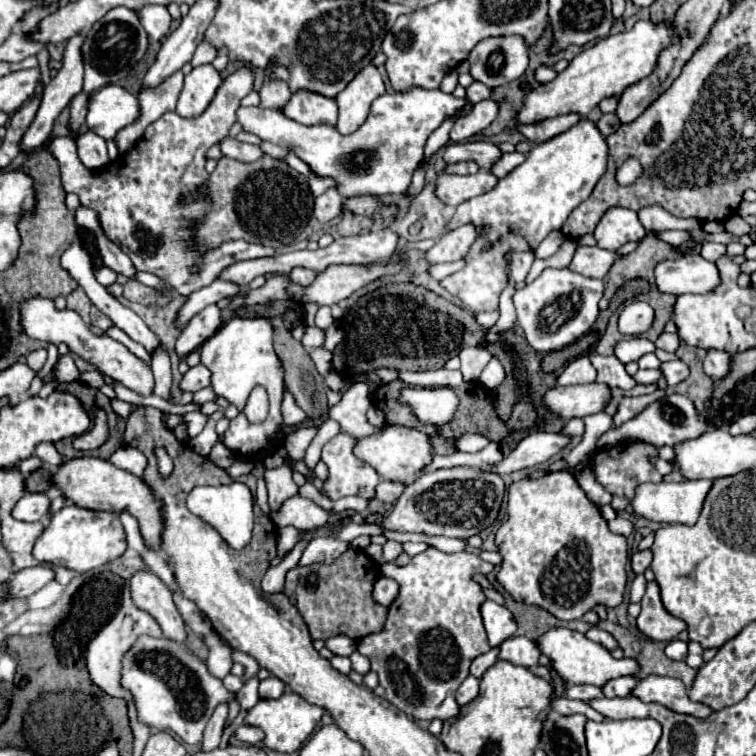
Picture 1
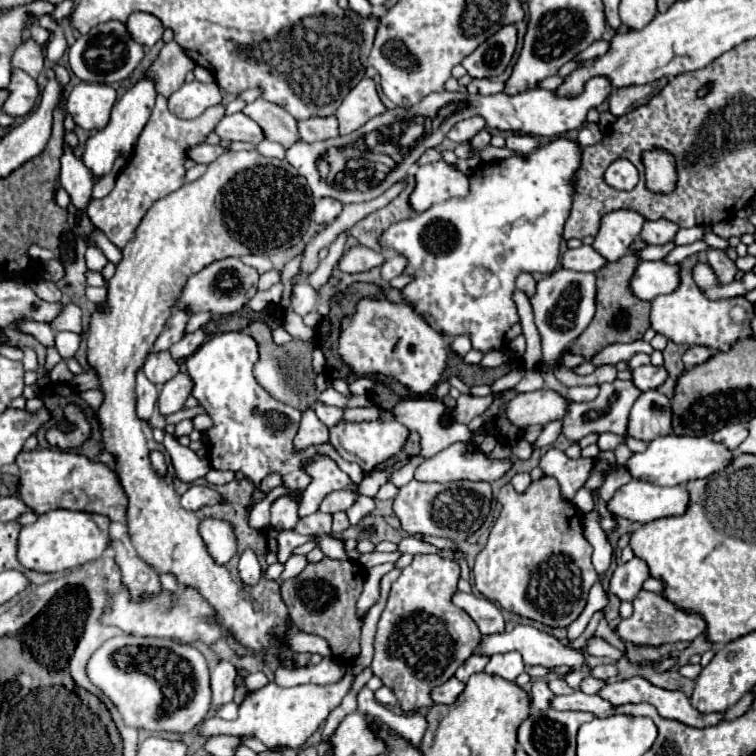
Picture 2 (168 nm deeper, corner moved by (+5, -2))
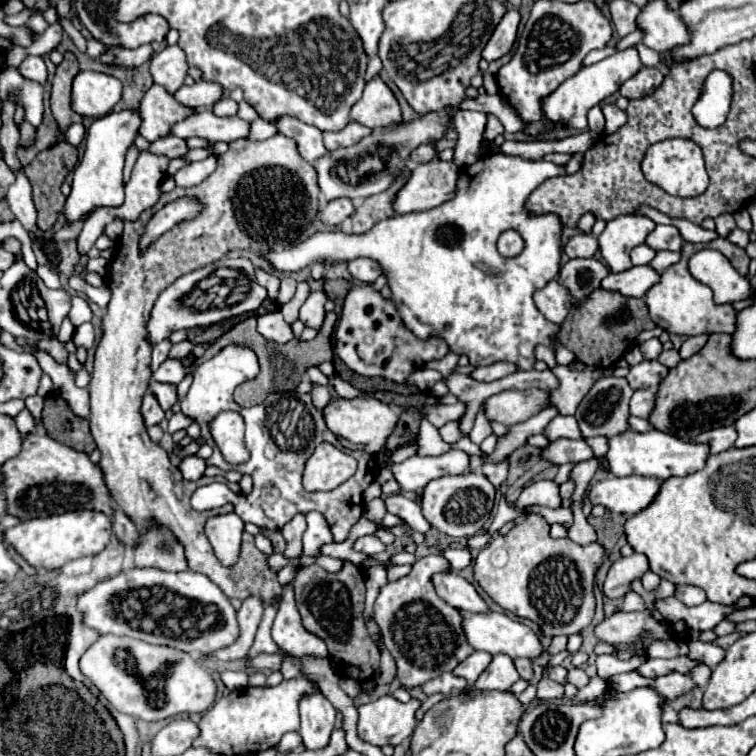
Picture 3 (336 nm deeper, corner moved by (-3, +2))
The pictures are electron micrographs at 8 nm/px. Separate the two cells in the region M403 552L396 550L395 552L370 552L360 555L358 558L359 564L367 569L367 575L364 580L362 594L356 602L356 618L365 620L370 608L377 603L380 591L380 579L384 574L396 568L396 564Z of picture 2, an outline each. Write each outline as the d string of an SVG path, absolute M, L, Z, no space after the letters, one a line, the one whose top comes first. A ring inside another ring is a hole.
M396 550L395 552L391 553L373 551L360 555L358 562L359 564L363 565L363 568L366 569L371 569L374 566L381 565L387 562L392 562L396 565L401 555L403 555L403 552L401 552L400 550Z
M387 562L367 569L363 591L358 598L358 602L356 602L356 618L361 620L367 618L370 608L377 603L381 595L380 579L394 568L396 568L394 563Z

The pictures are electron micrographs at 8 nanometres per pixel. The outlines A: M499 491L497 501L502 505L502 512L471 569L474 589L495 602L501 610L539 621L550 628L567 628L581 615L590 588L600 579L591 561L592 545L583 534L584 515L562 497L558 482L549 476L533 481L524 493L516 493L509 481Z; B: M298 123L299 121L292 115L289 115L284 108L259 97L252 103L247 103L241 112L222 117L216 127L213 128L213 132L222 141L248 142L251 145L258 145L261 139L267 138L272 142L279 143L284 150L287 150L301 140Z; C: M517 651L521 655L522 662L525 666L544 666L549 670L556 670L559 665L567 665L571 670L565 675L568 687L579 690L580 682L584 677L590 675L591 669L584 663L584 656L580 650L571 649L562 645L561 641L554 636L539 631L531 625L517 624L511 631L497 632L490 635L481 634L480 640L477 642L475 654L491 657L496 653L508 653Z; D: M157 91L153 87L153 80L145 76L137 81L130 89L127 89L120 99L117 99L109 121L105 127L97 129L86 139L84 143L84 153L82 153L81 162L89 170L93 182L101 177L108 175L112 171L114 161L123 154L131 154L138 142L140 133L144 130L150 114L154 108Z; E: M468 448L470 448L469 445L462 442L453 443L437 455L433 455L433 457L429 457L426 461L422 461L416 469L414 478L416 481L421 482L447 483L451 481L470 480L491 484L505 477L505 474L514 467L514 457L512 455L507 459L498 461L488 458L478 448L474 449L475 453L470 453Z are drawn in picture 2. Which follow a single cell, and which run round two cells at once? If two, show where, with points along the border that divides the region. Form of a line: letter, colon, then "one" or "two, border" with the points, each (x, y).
A: one
B: two, border (240, 112), (249, 116), (257, 124), (265, 137)
C: one
D: one
E: one

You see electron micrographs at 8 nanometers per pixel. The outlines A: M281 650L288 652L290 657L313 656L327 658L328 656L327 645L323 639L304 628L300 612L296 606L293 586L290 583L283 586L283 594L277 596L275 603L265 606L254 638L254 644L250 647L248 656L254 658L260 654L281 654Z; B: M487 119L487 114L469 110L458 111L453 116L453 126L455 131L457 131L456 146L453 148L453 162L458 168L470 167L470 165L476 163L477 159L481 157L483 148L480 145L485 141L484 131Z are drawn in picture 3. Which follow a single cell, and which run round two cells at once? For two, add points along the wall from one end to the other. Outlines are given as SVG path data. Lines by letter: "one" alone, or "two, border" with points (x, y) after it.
A: two, border (282, 594), (278, 601), (277, 610), (270, 629), (271, 638), (281, 649)
B: one

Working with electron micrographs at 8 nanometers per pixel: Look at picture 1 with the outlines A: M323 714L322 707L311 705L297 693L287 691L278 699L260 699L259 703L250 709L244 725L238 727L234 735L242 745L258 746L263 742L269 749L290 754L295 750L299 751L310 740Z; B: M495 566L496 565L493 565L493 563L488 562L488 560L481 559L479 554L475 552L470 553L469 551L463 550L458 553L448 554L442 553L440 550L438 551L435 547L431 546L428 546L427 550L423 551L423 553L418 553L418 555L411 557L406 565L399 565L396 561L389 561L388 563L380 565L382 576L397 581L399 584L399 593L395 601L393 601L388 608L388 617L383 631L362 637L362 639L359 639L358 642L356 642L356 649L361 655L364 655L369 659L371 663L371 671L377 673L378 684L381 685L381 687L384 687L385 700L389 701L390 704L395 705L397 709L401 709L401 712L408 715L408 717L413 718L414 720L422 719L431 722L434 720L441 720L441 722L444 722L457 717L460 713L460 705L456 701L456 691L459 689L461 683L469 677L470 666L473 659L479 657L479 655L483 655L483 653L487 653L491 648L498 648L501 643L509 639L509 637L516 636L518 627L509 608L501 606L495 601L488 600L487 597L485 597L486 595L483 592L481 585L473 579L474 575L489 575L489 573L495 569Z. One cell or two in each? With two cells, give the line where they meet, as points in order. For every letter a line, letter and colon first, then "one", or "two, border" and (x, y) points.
A: two, border (244, 725), (247, 724), (259, 728), (264, 733), (263, 742)
B: two, border (488, 600), (480, 607), (480, 614), (487, 641), (492, 647)

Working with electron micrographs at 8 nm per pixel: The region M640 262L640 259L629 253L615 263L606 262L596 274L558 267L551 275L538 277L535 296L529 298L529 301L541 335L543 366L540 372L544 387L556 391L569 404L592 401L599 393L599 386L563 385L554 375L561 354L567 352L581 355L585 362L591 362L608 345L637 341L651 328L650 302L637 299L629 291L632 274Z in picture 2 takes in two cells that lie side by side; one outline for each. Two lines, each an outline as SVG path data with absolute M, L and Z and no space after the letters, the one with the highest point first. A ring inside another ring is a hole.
M632 253L626 254L623 259L608 263L595 274L596 310L594 318L582 334L576 338L567 348L567 353L581 355L585 362L591 362L596 354L613 343L629 343L642 339L648 328L650 302L637 299L632 291L629 291L629 283L636 266L641 260Z
M558 267L551 275L538 277L535 296L529 298L529 301L533 308L536 327L541 335L543 366L540 372L545 382L544 387L556 391L556 394L569 404L592 401L599 393L599 386L567 387L555 377L554 369L561 354L567 352L568 346L583 333L594 318L596 310L594 272L571 271L565 267Z

